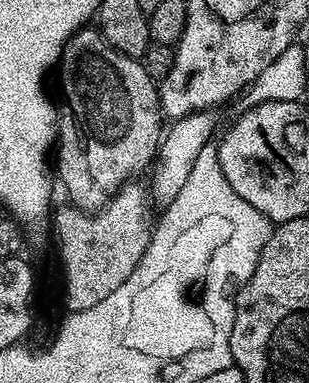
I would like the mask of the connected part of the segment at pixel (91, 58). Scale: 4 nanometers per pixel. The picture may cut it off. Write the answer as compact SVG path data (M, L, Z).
M83 27L66 40L60 58L61 69L62 93L66 96L66 109L70 113L61 114L61 125L56 134L56 177L62 180L70 196L71 206L97 211L104 208L123 185L137 178L134 177L137 173L145 174L158 156L158 143L164 132L162 106L158 103L158 85L155 78L148 75L139 58L116 51L116 47L107 43L101 32L94 27Z

